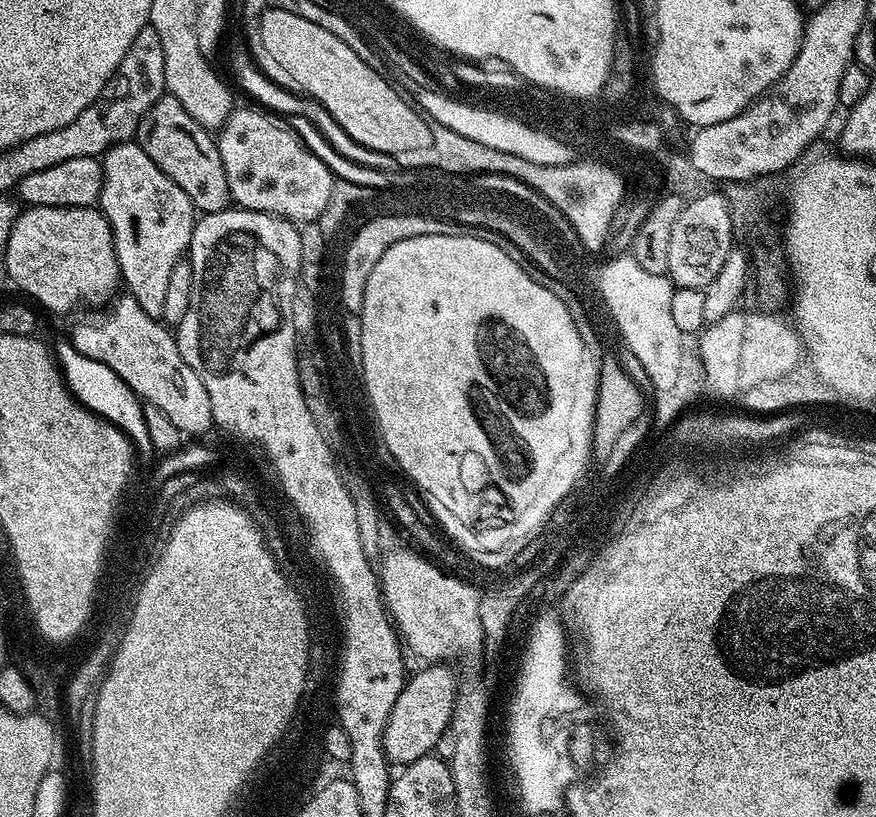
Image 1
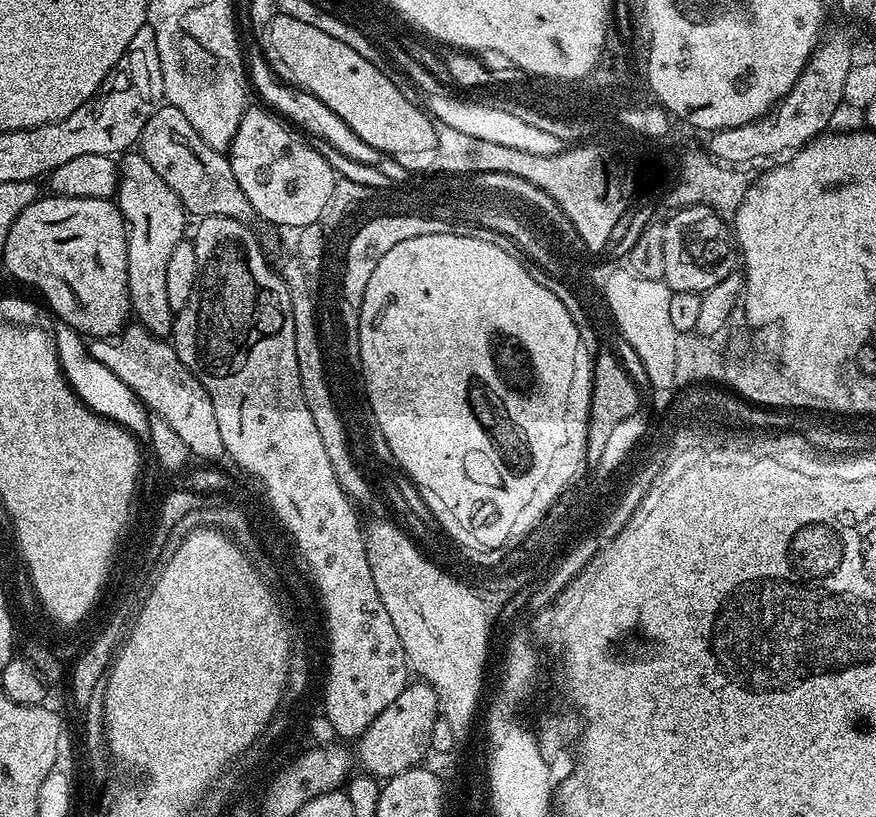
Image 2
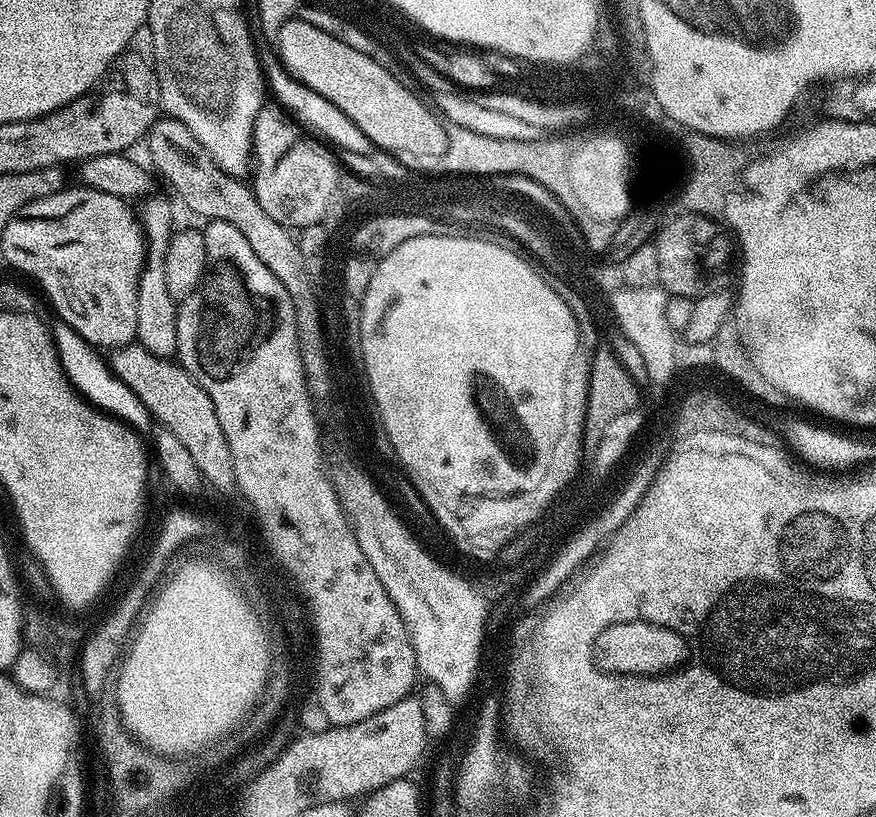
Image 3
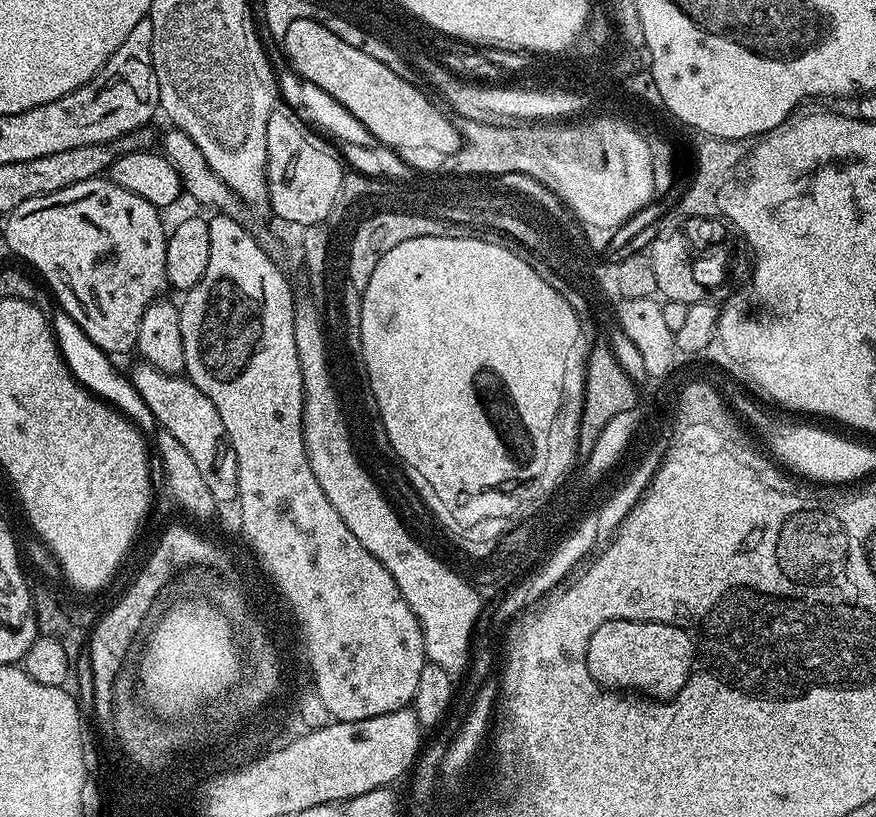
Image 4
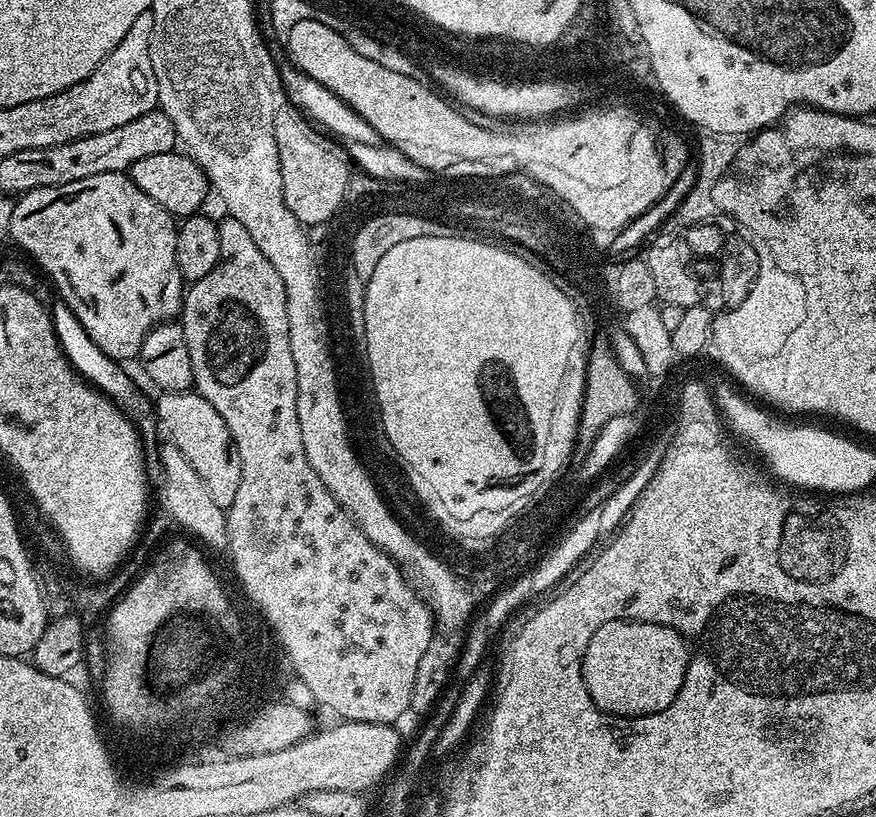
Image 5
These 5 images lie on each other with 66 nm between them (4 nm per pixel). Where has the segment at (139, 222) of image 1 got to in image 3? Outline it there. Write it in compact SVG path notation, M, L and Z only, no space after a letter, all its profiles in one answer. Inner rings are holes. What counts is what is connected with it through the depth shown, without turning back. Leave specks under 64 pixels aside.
M152 194L143 201L144 209L139 209L141 225L144 229L146 241L146 259L144 268L140 272L138 282L138 322L136 323L136 340L152 354L176 356L178 346L178 301L170 298L170 289L166 286L166 250L174 231L172 225L171 199L163 200L162 197Z

